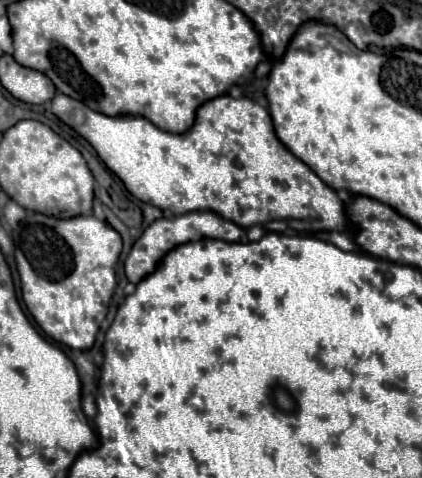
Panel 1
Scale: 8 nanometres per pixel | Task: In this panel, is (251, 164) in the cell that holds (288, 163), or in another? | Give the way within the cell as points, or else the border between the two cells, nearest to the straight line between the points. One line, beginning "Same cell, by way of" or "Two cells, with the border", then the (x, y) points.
Same cell, by way of (288, 159)

